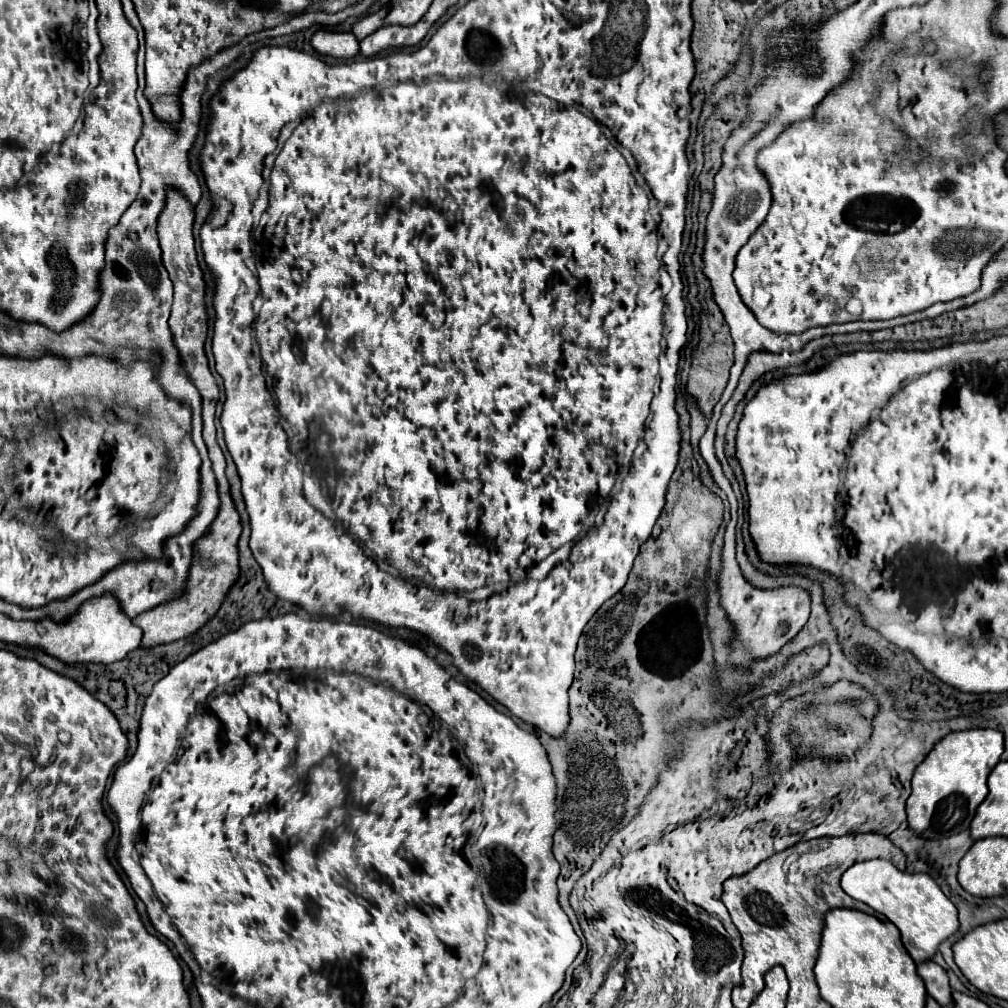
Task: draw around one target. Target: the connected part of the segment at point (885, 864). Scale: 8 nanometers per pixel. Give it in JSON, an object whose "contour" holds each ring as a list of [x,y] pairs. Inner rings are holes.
{"contour":[[[873,859],[849,867],[843,873],[841,887],[849,897],[869,905],[897,925],[901,941],[915,963],[929,961],[939,951],[939,945],[959,929],[957,907],[927,873],[903,873],[891,861]]]}

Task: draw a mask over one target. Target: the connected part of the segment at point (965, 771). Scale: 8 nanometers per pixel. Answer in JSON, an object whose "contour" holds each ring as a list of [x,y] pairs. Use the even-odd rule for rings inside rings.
{"contour":[[[967,729],[967,731],[949,733],[947,737],[943,737],[913,773],[913,779],[911,779],[913,791],[907,799],[909,827],[923,839],[943,839],[943,837],[951,837],[955,833],[967,831],[979,803],[987,797],[987,777],[991,769],[999,763],[1001,753],[1003,753],[1003,735],[997,729]]]}

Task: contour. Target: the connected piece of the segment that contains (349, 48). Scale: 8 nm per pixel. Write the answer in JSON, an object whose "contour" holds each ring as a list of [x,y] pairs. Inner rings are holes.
{"contour":[[[317,29],[311,37],[311,45],[317,53],[337,59],[351,59],[359,53],[359,41],[351,31]]]}

